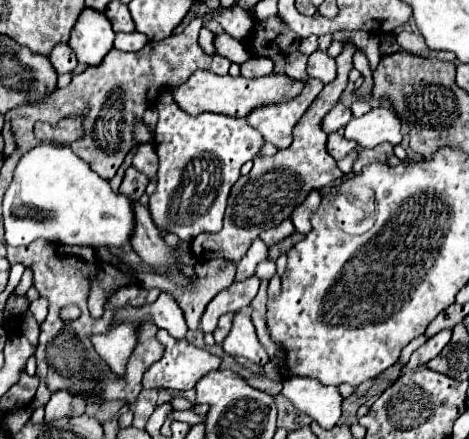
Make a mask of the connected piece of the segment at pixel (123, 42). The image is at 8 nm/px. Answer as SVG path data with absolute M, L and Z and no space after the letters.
M116 34L116 40L114 40L114 48L116 50L122 50L122 52L138 52L144 48L144 44L148 42L148 38L144 34Z

